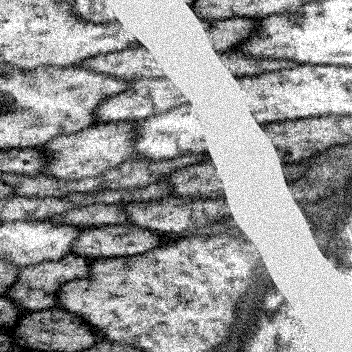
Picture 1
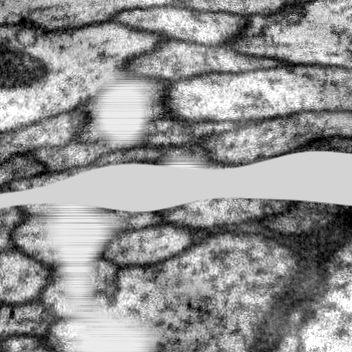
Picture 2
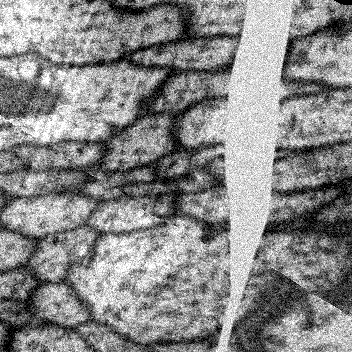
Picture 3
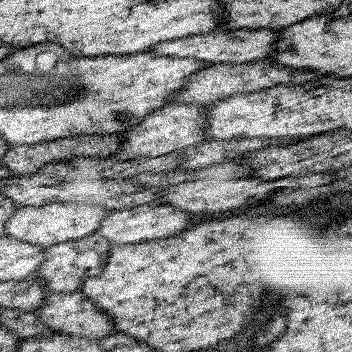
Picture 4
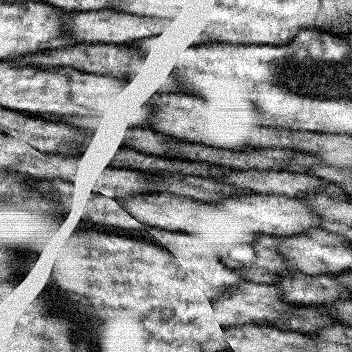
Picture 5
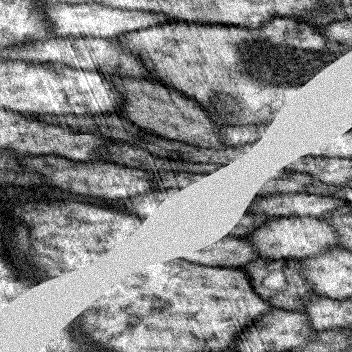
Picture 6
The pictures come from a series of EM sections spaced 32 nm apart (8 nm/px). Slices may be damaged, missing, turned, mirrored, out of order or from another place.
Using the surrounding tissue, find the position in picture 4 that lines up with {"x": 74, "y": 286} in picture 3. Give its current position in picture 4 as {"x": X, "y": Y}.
{"x": 84, "y": 297}

